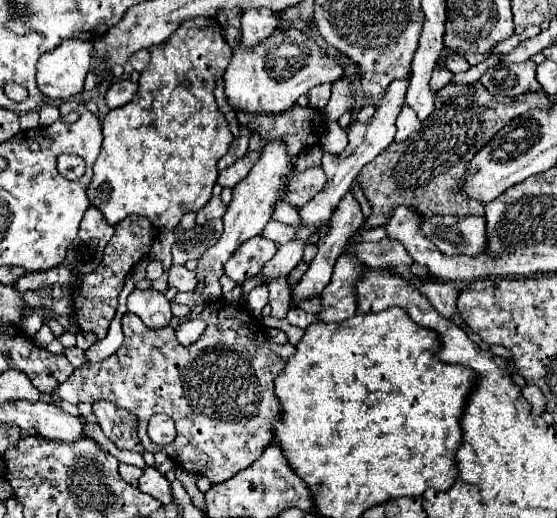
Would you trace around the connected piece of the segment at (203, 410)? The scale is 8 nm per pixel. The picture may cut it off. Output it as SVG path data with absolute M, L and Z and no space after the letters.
M221 300L207 302L199 318L207 324L201 338L191 346L181 346L175 338L175 326L179 326L183 320L173 318L171 324L165 328L149 328L143 324L139 316L127 312L123 316L125 340L121 348L113 356L97 364L85 362L79 368L75 368L75 372L55 388L51 400L55 404L59 400L71 404L81 404L81 402L95 404L99 400L111 400L113 404L127 408L139 418L139 436L141 436L141 428L147 426L153 414L165 412L175 422L177 438L173 444L161 446L161 450L167 452L169 458L173 458L175 464L179 464L187 472L203 474L213 484L229 480L233 474L249 468L273 440L271 426L281 410L273 390L273 380L285 368L285 362L295 352L295 346L289 342L275 344L267 340L267 336L263 334L265 328L261 326L261 320L249 314L249 310L245 308L245 300L227 302L227 304Z

